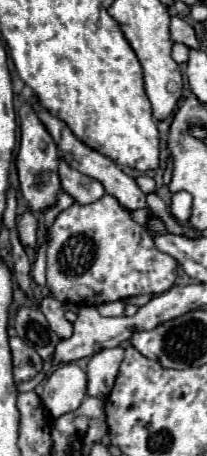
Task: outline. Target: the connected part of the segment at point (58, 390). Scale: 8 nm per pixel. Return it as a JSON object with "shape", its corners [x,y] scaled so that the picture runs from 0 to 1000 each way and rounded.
{"shape":[[[367,796],[271,805],[271,814],[213,836],[203,884],[251,914],[300,914],[338,901],[367,901],[406,875],[415,818]]]}

